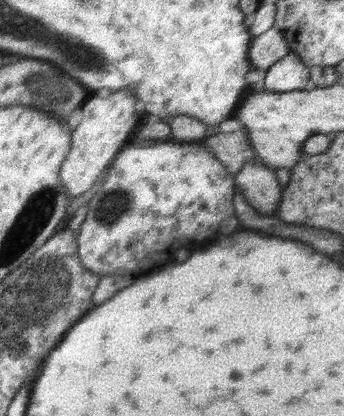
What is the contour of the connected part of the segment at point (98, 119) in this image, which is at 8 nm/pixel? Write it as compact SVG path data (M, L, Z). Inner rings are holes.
M130 89L113 90L108 97L93 96L80 107L82 119L71 133L70 152L62 162L59 171L60 181L70 199L86 193L100 175L108 167L120 149L127 145L134 130L139 115L136 112L136 95Z

